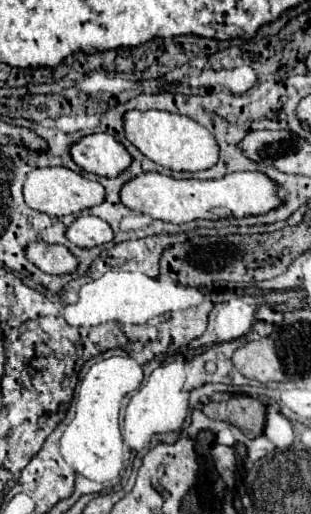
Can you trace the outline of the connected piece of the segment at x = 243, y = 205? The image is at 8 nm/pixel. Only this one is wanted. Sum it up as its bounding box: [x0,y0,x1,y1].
[119,171,281,223]

